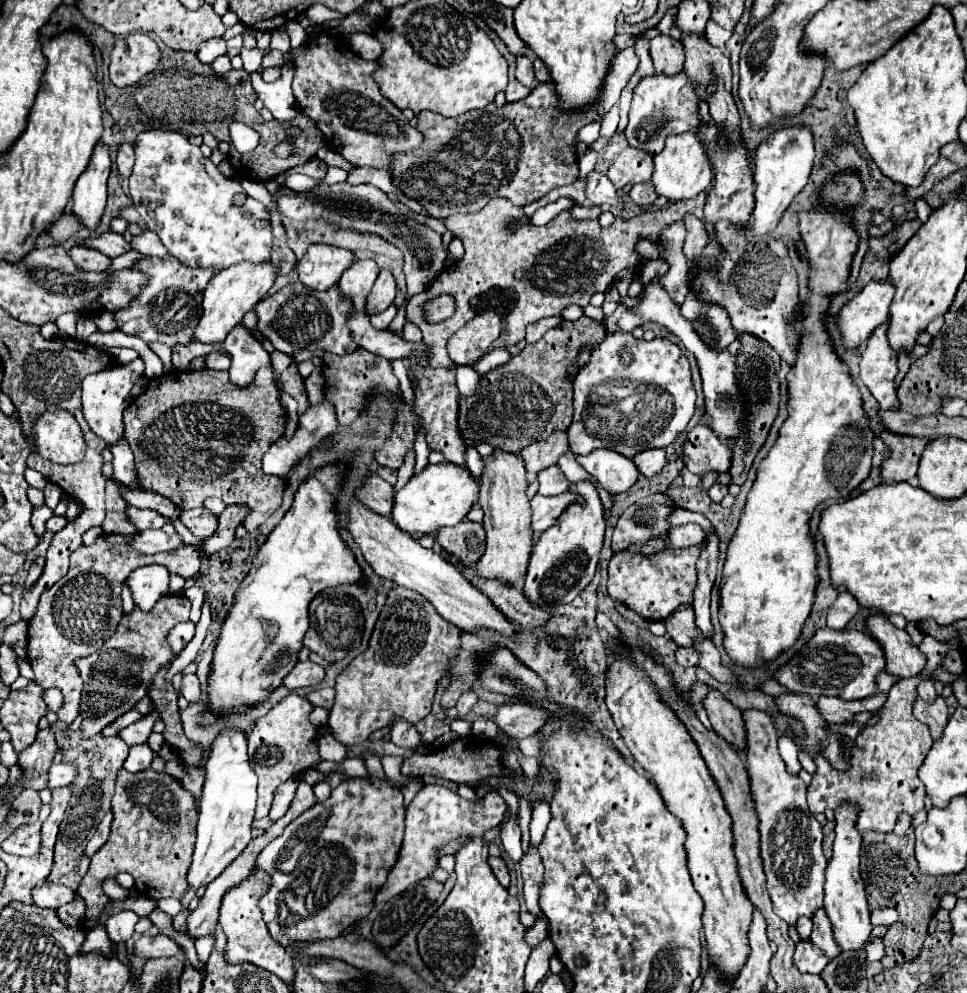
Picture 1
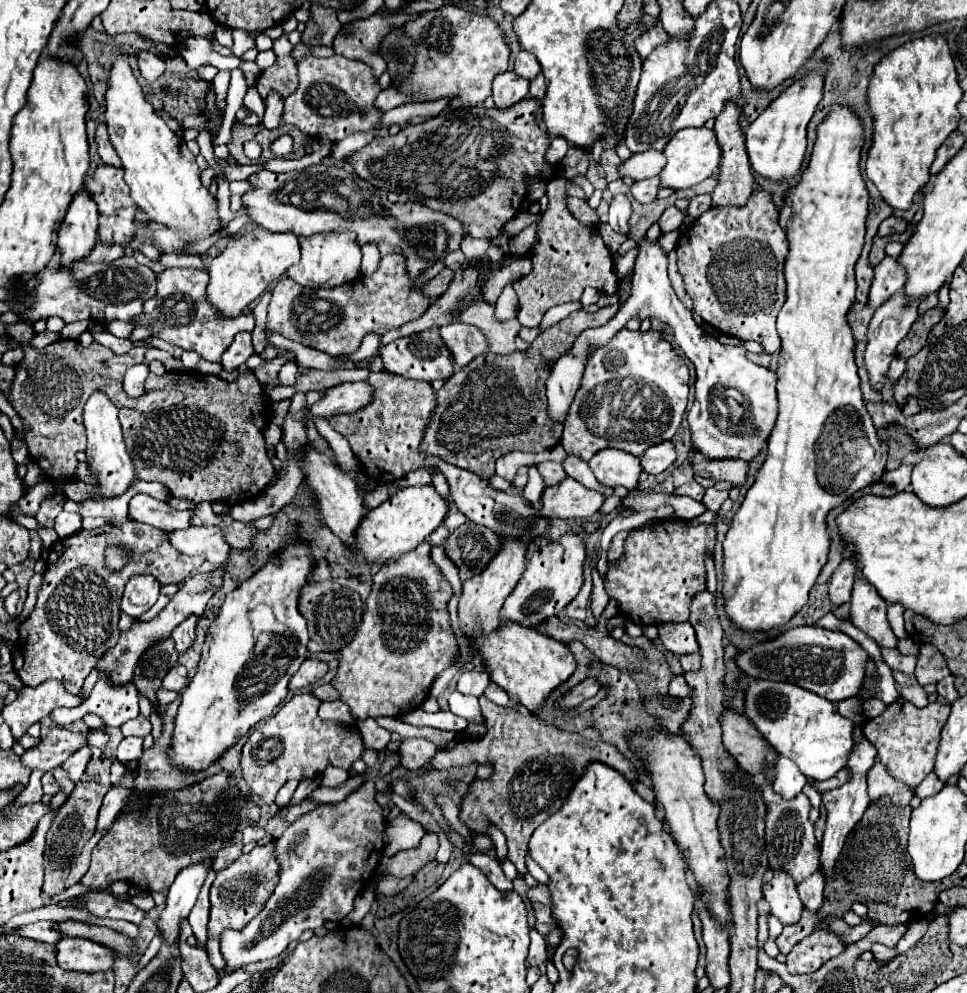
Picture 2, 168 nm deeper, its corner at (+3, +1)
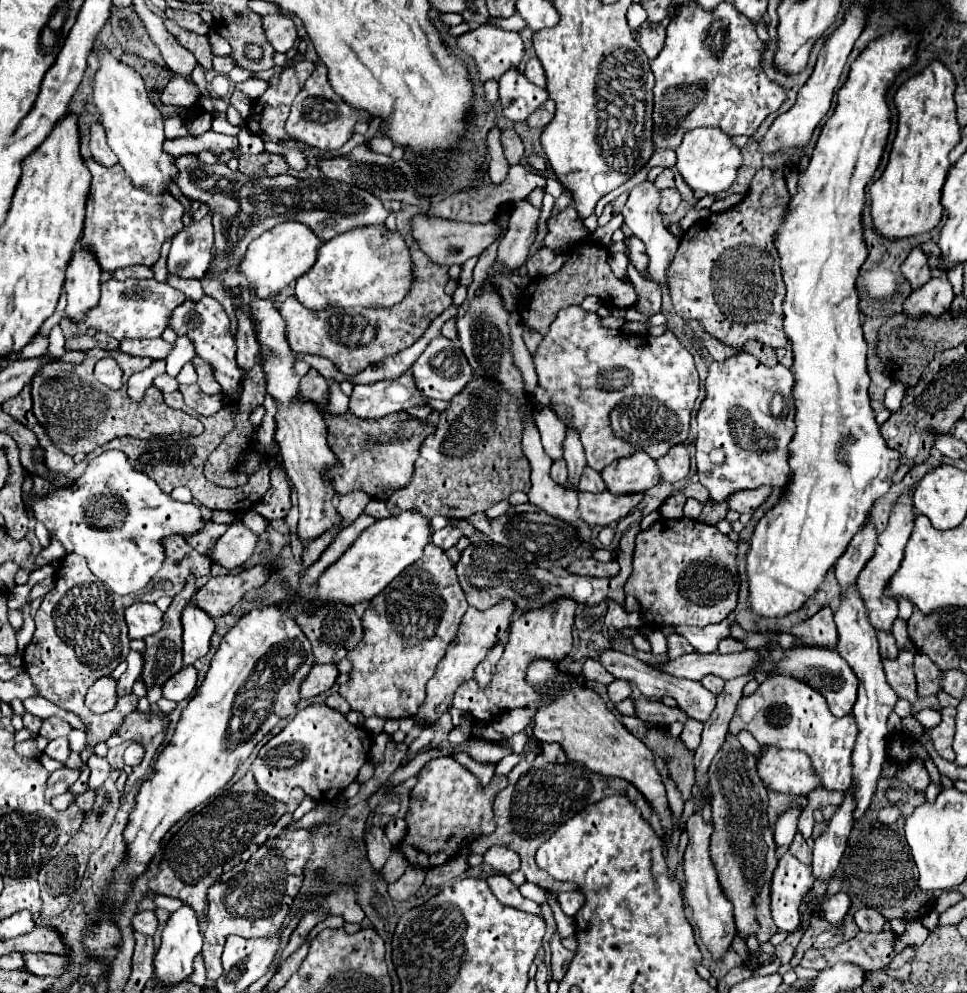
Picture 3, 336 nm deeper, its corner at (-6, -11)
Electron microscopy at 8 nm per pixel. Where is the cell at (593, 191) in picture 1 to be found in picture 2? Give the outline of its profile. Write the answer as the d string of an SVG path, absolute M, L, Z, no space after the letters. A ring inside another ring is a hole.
M615 195L609 203L609 225L627 235L627 221L631 217L631 201L625 195Z

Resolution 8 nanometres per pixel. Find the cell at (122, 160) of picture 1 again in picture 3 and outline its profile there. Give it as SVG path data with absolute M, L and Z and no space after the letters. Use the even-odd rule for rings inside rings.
M98 121L90 125L90 151L92 151L92 157L106 167L112 167L118 163L114 151L110 151L110 147L106 143L104 127Z

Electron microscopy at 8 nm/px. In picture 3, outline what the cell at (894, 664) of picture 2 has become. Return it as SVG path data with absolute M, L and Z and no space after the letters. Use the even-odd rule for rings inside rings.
M876 631L876 635L878 635L878 643L880 643L880 655L896 657L898 647L896 647L896 641L894 641L892 633L890 631Z

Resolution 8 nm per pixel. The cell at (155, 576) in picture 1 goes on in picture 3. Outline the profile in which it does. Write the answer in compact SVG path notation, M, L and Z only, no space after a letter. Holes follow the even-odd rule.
M134 603L124 613L130 639L144 639L162 629L162 611L154 603Z

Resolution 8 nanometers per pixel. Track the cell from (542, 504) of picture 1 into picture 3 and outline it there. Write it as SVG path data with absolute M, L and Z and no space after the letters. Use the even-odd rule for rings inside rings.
M610 491L602 493L578 493L580 495L580 517L588 525L610 525L626 517L644 497L644 493L626 493L612 495Z

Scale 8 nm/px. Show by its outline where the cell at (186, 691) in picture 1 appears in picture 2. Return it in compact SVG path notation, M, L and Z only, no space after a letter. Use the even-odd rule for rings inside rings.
M183 665L173 667L163 679L163 687L171 691L183 691L187 687L187 669Z

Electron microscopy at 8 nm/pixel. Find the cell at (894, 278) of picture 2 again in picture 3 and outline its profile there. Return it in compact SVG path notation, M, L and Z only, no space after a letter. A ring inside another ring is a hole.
M920 247L910 251L908 259L902 265L902 273L910 281L912 289L922 287L932 277L930 275L930 267L928 267L928 257L926 257L926 253Z

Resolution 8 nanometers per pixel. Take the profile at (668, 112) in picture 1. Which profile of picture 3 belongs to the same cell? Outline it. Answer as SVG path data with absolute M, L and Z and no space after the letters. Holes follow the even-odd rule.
M686 1L686 3L680 3L676 5L676 13L672 15L668 27L666 27L666 43L664 43L664 49L660 51L660 55L656 59L652 59L652 71L654 71L654 77L656 77L656 85L654 85L654 145L660 147L660 149L676 149L684 137L686 131L690 129L696 129L696 127L720 127L724 129L726 133L730 131L730 135L754 135L756 129L762 125L762 121L778 111L778 107L784 103L786 99L786 91L782 85L770 81L762 69L762 53L764 53L764 45L762 41L756 37L756 31L754 31L754 25L750 19L746 19L746 15L742 15L732 3L720 3L718 7L714 7L714 11L704 11L702 7L698 7L696 1Z

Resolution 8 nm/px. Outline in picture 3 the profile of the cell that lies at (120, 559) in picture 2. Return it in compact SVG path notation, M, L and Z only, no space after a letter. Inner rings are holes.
M122 451L98 455L72 485L48 491L44 497L30 495L24 503L32 509L34 519L46 525L50 537L60 541L66 553L82 555L90 571L116 595L128 595L148 585L166 559L166 537L194 535L206 525L198 505L172 499L154 479L136 471Z

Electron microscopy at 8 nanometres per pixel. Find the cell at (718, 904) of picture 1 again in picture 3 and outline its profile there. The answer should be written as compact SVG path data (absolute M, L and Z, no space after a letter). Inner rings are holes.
M689 719L684 724L684 729L680 735L680 739L687 749L690 749L690 751L695 751L697 749L701 741L702 730L703 723L700 723L695 719Z

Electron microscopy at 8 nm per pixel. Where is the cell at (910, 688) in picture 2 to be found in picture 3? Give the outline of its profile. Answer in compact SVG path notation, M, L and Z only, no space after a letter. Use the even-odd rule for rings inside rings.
M900 651L898 659L882 659L890 687L896 691L898 697L908 699L910 703L918 699L912 661L914 661L914 651Z

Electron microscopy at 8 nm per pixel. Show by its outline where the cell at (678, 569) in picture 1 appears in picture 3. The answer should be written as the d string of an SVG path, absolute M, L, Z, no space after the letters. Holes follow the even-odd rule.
M660 517L636 537L632 575L626 581L626 595L634 595L642 605L642 615L650 627L720 623L736 609L738 601L738 545L722 535L714 525L694 519Z

